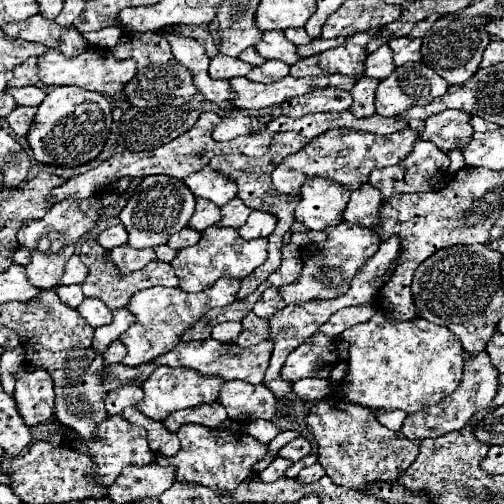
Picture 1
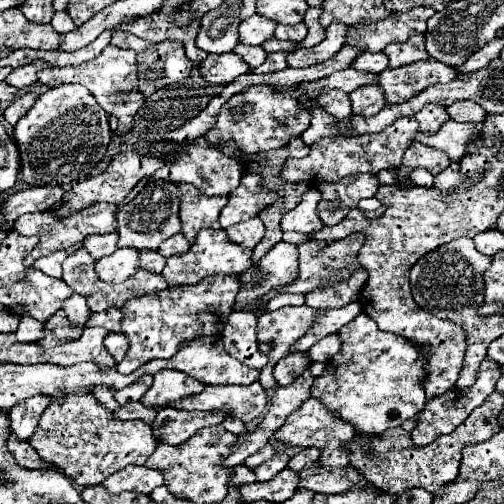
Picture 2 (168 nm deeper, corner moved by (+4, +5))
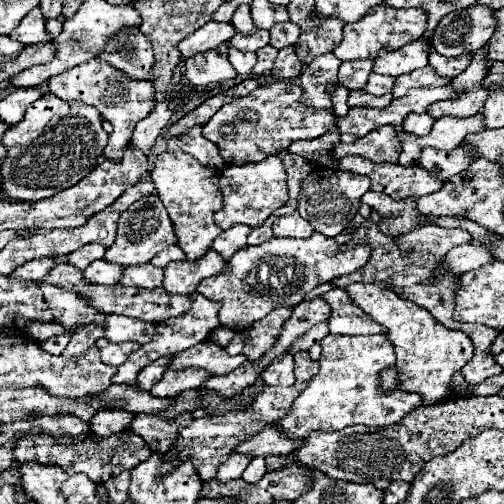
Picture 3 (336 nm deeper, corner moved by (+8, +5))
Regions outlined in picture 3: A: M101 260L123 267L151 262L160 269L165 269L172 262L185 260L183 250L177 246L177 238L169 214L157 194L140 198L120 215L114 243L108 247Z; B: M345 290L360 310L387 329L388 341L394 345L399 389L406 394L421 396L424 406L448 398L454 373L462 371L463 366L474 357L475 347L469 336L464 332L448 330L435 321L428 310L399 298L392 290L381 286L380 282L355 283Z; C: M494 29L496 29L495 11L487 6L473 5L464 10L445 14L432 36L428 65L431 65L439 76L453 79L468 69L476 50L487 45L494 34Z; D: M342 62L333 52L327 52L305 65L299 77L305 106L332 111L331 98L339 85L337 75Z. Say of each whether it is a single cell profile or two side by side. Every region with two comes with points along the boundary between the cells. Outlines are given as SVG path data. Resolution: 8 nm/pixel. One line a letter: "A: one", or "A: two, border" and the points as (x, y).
A: two, border (176, 244), (168, 245), (150, 261)
B: one
C: two, border (432, 50), (446, 56), (454, 56), (461, 53), (473, 54)
D: one

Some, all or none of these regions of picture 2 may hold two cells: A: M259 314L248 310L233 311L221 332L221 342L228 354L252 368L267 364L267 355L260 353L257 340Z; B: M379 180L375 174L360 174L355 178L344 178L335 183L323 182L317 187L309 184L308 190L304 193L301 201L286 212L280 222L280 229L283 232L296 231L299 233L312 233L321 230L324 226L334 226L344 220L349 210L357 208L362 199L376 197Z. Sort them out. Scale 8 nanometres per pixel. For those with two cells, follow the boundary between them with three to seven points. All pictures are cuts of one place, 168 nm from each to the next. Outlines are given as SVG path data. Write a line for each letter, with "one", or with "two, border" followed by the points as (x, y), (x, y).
A: one
B: two, border (317, 187), (320, 198), (316, 206), (316, 212), (325, 225)

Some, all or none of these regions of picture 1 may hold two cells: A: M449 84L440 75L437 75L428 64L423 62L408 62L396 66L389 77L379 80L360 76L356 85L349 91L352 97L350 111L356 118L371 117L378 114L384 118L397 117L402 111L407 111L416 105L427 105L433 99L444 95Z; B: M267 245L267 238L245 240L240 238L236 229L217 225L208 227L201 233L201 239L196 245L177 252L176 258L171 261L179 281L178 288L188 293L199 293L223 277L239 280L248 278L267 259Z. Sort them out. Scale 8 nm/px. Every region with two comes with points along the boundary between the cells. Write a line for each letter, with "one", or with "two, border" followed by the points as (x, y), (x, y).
A: two, border (379, 80), (374, 92), (374, 110), (376, 113)
B: one

